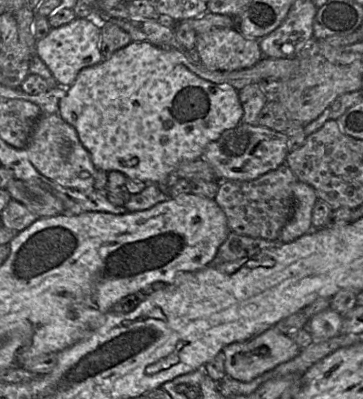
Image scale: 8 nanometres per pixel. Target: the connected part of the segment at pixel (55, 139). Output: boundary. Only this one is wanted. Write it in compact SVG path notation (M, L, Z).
M59 114L42 115L36 123L27 150L30 162L43 176L67 188L80 191L95 189L93 185L97 169L91 155L81 143L75 128Z

